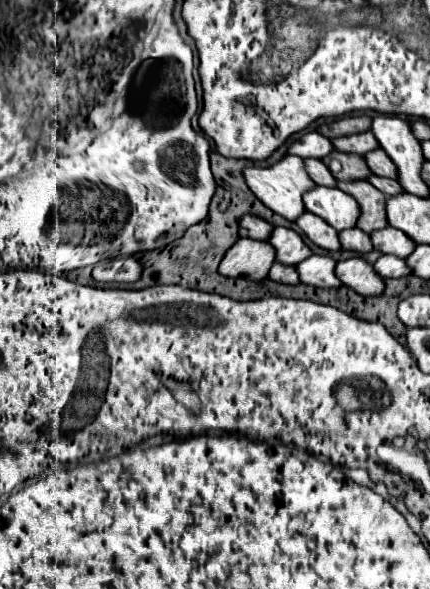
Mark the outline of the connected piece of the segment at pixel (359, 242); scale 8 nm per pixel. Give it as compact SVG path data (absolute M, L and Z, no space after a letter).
M351 228L351 230L341 232L339 240L341 240L345 250L353 250L353 252L359 252L359 254L365 254L365 252L373 250L371 238L363 230L359 230L359 228Z

